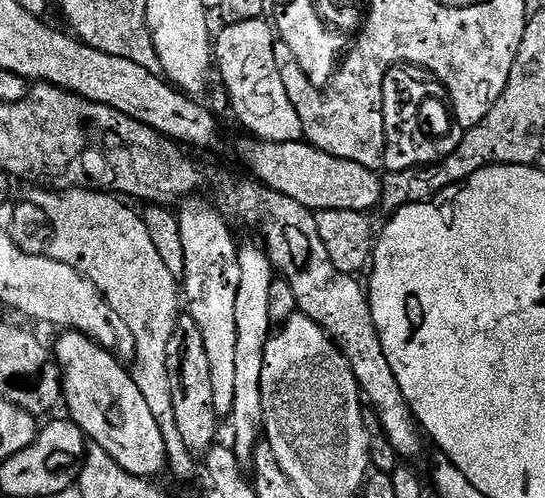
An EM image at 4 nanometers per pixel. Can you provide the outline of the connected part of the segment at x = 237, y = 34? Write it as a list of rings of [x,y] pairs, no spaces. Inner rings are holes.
[[[260,17],[258,19],[244,20],[240,24],[232,24],[231,26],[223,25],[221,27],[222,31],[217,31],[216,41],[213,43],[214,47],[214,57],[216,59],[216,70],[222,73],[222,82],[226,85],[226,94],[230,97],[230,106],[234,109],[234,114],[247,126],[249,133],[253,137],[264,141],[264,142],[300,142],[303,141],[302,137],[302,125],[300,124],[300,116],[296,112],[296,108],[292,108],[292,100],[288,100],[288,92],[284,88],[284,80],[282,79],[283,71],[278,70],[278,54],[274,51],[274,42],[276,46],[276,31],[269,21],[265,17]]]

